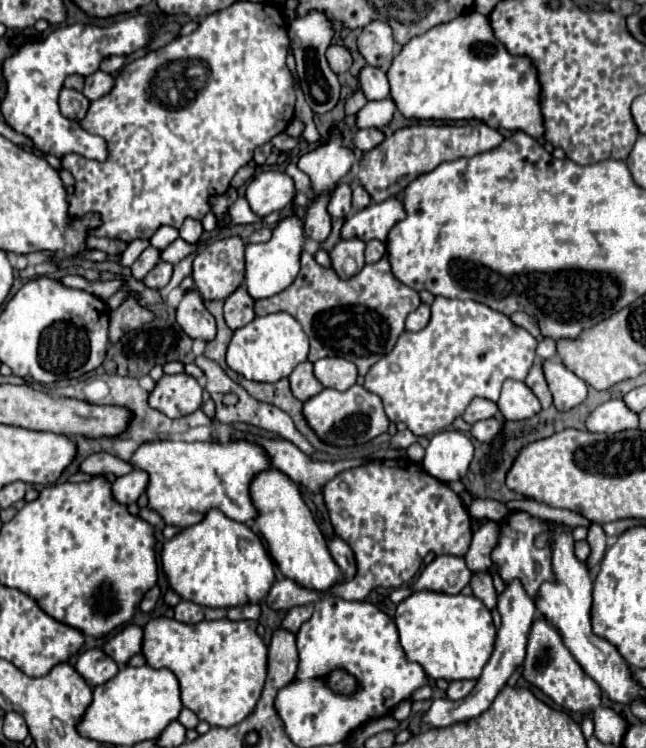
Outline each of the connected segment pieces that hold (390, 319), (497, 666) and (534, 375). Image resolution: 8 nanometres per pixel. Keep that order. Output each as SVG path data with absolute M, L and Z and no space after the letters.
M302 252L296 280L280 294L256 300L254 314L266 316L272 312L288 312L300 322L310 340L310 362L326 356L340 356L354 362L358 374L364 376L372 364L394 348L398 336L404 332L406 316L418 306L418 292L390 274L386 258L376 264L366 264L350 280L340 280L332 268L322 268L312 254Z
M518 580L506 584L506 590L498 596L498 610L502 614L502 626L498 630L496 648L494 648L488 664L484 666L484 672L478 678L478 684L474 686L474 690L466 698L460 698L460 700L438 698L438 700L434 700L430 710L424 714L424 722L428 726L450 726L454 722L462 722L462 720L470 720L470 718L480 716L484 710L490 708L496 694L508 682L512 672L524 662L524 652L526 652L526 644L528 644L528 632L530 632L532 622L534 622L536 606L534 606L532 598L524 592L524 588L520 586Z
M536 360L532 370L528 372L526 376L526 384L528 388L538 396L538 400L542 402L542 408L548 408L552 404L552 394L548 390L548 384L546 384L546 378L544 378L544 370L542 370L542 362Z

